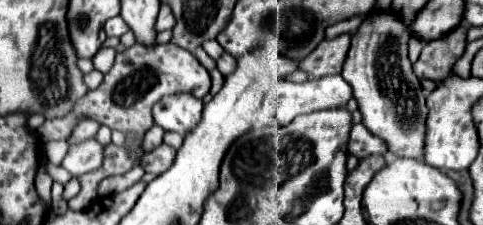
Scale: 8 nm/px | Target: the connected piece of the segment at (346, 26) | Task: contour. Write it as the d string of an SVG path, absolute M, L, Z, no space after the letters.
M353 16L353 18L345 18L341 22L335 22L333 26L327 26L325 30L325 38L333 38L333 36L339 36L341 32L355 32L359 28L359 24L363 22L363 16Z

